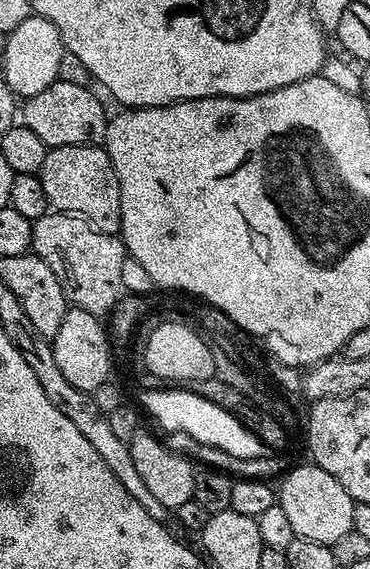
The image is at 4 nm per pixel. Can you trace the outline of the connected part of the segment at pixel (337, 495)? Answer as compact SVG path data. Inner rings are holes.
M312 463L297 465L279 485L279 503L291 522L294 537L311 539L332 547L335 539L347 535L353 529L353 497L347 495L343 483L335 475L327 475L323 467Z

